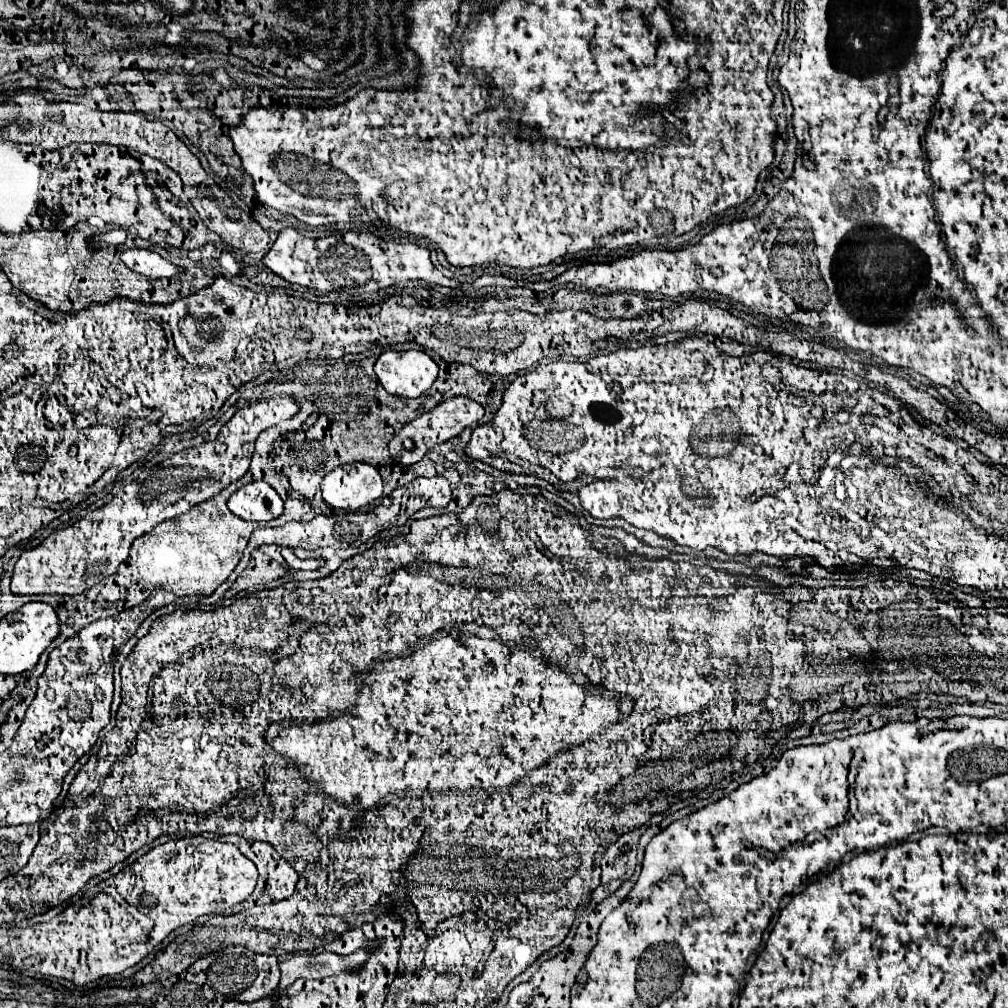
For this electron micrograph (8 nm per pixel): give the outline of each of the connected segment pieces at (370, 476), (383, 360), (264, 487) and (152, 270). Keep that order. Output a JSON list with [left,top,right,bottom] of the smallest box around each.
[[320,463,382,511],[376,351,438,397],[228,481,284,521],[120,249,184,279]]

